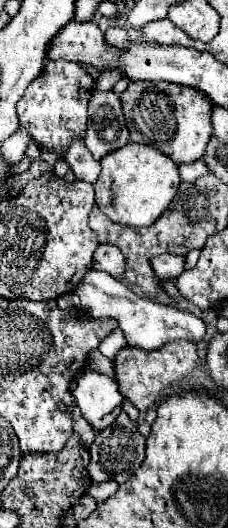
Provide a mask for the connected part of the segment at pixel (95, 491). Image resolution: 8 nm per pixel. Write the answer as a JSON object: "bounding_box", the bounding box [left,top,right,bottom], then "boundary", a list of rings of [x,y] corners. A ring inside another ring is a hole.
{"bounding_box":[87,480,119,500],"boundary":[[[107,480],[107,482],[101,482],[101,484],[97,484],[97,482],[91,482],[91,486],[89,486],[89,490],[87,490],[87,494],[91,494],[95,500],[107,500],[115,490],[119,488],[119,484],[115,482],[115,480]]]}

